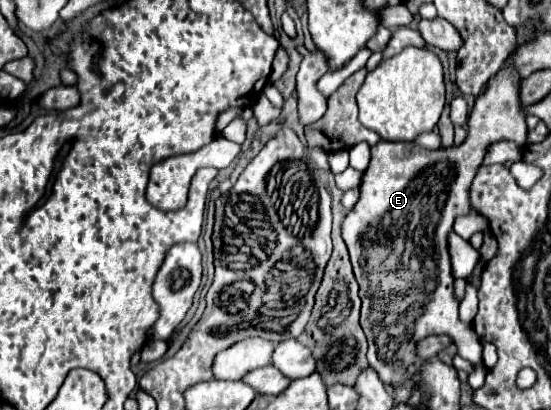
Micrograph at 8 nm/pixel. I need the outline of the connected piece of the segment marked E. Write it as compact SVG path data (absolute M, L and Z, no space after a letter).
M507 59L499 73L491 77L485 91L477 97L469 119L467 119L467 139L459 147L447 147L429 151L417 143L389 143L379 141L371 147L371 163L363 173L363 181L359 185L359 201L347 213L341 225L341 237L349 249L351 265L355 279L359 283L361 297L361 329L367 335L369 365L377 371L379 379L393 391L395 385L405 381L405 371L409 365L417 365L415 347L427 335L447 333L461 357L469 359L473 365L481 363L481 341L473 331L473 325L463 323L459 319L459 301L453 295L453 269L451 257L447 251L447 237L453 231L453 221L461 215L469 215L473 211L469 191L477 169L481 167L489 145L499 141L515 141L519 147L527 141L527 125L525 113L519 101L519 71Z

